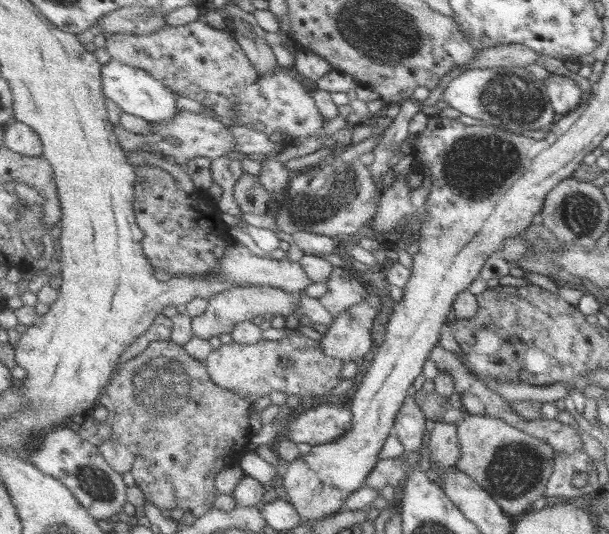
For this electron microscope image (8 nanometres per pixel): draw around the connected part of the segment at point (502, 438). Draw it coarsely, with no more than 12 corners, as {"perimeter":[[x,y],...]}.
{"perimeter":[[499,417],[458,424],[458,468],[514,518],[558,452]]}

